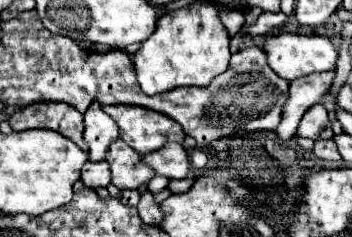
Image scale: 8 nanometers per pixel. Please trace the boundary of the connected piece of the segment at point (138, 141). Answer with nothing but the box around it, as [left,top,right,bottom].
[103,104,183,154]

